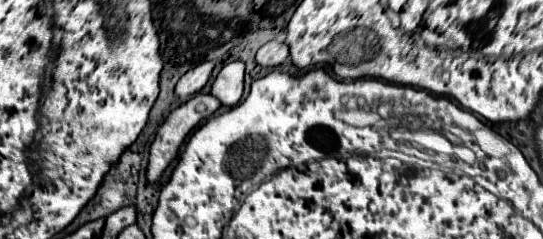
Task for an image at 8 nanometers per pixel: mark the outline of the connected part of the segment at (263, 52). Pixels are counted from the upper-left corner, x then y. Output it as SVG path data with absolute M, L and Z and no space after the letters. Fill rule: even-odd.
M266 42L256 52L256 64L258 66L278 66L288 58L288 46L284 42Z

